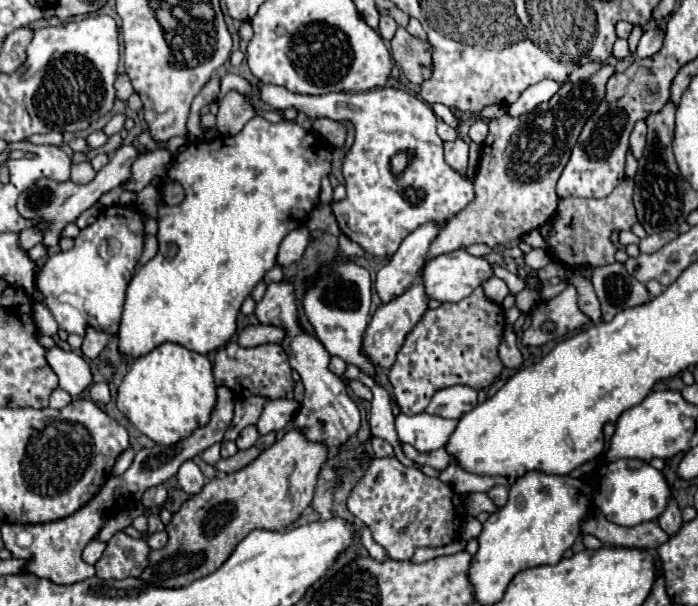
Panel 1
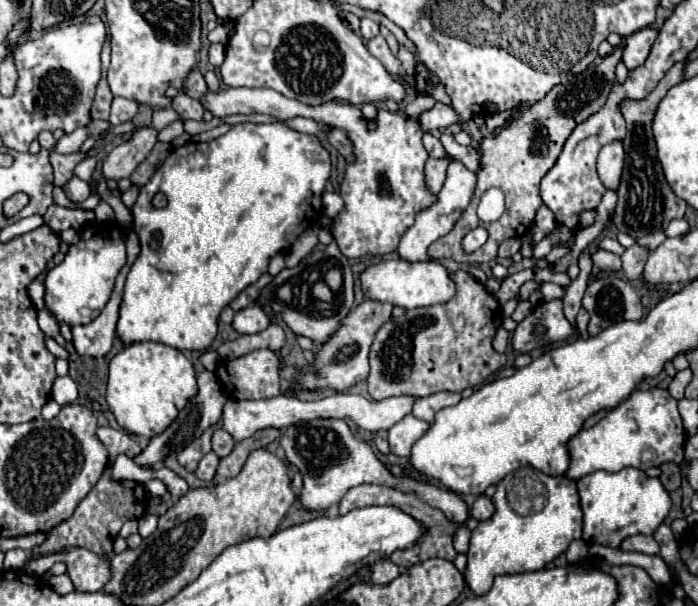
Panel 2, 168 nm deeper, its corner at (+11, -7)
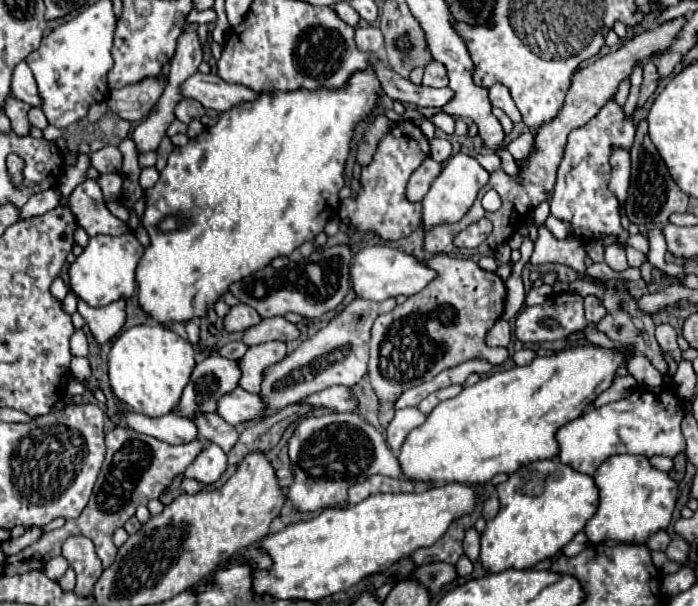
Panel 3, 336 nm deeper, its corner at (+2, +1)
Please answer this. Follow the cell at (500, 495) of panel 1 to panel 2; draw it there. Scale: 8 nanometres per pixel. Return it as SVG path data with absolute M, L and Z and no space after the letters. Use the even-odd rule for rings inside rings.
M485 495L477 497L477 501L475 501L473 507L471 507L471 515L473 515L473 519L477 519L477 521L489 519L489 517L493 515L493 503L491 503L491 499L485 497Z

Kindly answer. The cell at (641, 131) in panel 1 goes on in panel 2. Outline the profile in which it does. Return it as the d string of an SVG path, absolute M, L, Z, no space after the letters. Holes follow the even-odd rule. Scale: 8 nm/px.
M621 141L609 143L599 151L597 157L597 173L605 189L617 191L619 179L621 179L621 169L623 169L623 145Z

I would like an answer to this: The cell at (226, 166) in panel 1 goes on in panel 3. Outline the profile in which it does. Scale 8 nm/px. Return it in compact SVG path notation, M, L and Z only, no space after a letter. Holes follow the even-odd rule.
M368 67L366 71L358 71L350 77L348 87L338 89L338 91L328 91L328 89L316 89L316 91L292 91L292 93L282 93L282 91L274 91L274 93L262 93L256 101L252 103L242 103L232 107L230 111L220 115L220 121L214 127L204 129L198 137L190 139L188 145L184 147L176 147L170 157L168 163L164 167L164 171L160 171L160 179L152 189L144 191L144 201L146 201L146 209L144 209L144 217L142 217L142 225L150 235L150 245L146 247L138 269L136 269L136 297L138 297L138 305L144 313L148 313L154 321L162 323L162 325L174 325L174 323L186 323L192 321L196 317L206 317L210 307L214 307L214 303L228 293L228 287L234 281L240 281L242 277L250 277L250 273L256 273L260 269L264 269L266 265L272 263L272 259L280 257L280 255L290 255L296 247L300 247L304 241L312 241L326 225L328 219L332 219L338 211L338 191L344 187L344 163L350 151L350 143L352 143L352 131L356 127L356 123L364 121L370 117L370 113L376 109L378 103L378 91L380 91L380 83L374 75L374 71Z

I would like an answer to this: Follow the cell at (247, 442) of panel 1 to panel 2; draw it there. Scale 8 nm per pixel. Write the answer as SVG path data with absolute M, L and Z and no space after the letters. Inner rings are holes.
M215 427L213 431L213 437L211 437L211 447L213 447L213 453L217 457L227 457L233 449L235 441L233 437L229 437L229 433L225 433L221 427Z

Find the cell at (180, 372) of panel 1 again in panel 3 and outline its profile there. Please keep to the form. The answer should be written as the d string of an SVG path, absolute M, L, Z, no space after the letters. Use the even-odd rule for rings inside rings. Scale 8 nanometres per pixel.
M140 325L132 327L124 333L118 335L114 341L110 353L108 353L108 373L110 373L110 387L114 395L132 411L136 413L146 413L148 417L162 417L162 413L172 413L180 401L180 395L184 387L190 381L192 369L194 369L194 347L190 341L178 337L164 325Z

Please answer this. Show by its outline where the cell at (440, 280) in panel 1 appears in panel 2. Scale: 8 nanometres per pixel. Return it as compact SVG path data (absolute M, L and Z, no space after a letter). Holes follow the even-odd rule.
M399 257L383 259L383 261L367 267L359 275L359 281L361 281L361 289L363 289L367 299L391 303L391 305L397 305L397 307L403 307L403 309L415 309L415 307L445 303L455 293L455 285L449 279L449 271L435 261L409 263L409 261L403 261Z

